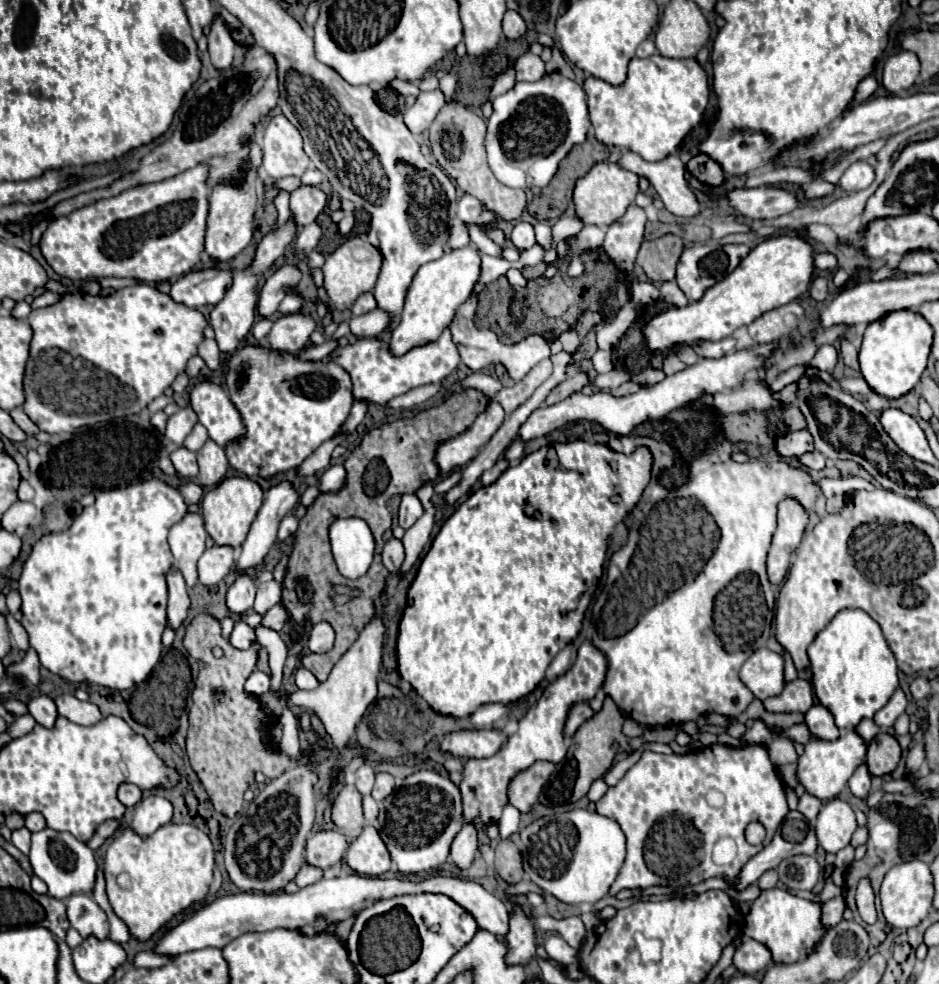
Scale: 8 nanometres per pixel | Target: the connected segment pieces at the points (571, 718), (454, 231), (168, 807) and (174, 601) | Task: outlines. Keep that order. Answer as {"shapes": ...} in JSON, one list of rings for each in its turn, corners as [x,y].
{"shapes":[[[[580,702],[580,704],[574,704],[568,712],[568,720],[566,720],[566,726],[564,726],[564,736],[570,738],[574,736],[574,732],[578,730],[578,726],[586,720],[590,720],[594,716],[594,710],[590,708],[590,704],[586,702]]],[[[456,222],[450,228],[450,240],[448,240],[448,244],[450,244],[450,248],[464,248],[464,246],[472,244],[470,234],[468,234],[468,226],[464,222]]],[[[154,794],[142,798],[142,802],[136,804],[128,828],[132,828],[138,836],[150,836],[152,832],[156,832],[156,828],[168,824],[170,818],[172,818],[172,804],[166,798]]],[[[170,568],[170,572],[166,574],[166,582],[168,582],[168,624],[176,630],[178,626],[182,626],[188,614],[190,598],[178,568]]]]}

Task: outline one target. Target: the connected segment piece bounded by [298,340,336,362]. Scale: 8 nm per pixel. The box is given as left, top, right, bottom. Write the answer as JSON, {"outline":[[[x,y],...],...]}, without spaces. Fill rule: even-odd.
{"outline":[[[326,340],[326,342],[320,344],[320,346],[306,346],[298,356],[300,356],[300,360],[318,362],[318,360],[322,360],[326,354],[334,352],[334,348],[336,348],[336,340]]]}

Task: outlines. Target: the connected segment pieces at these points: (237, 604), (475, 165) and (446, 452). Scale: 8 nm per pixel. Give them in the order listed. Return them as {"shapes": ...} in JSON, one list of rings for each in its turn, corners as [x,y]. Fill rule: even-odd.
{"shapes":[[[[240,574],[236,582],[228,588],[226,594],[226,604],[232,614],[244,614],[246,610],[252,608],[254,604],[254,594],[256,594],[256,584],[250,576]]],[[[456,102],[446,104],[436,120],[430,126],[430,144],[432,154],[436,156],[438,164],[446,170],[446,174],[456,180],[456,184],[462,188],[462,192],[476,196],[480,202],[484,202],[490,210],[498,212],[504,220],[516,220],[520,218],[522,210],[526,208],[526,194],[524,190],[508,188],[496,180],[496,176],[490,172],[486,162],[486,150],[484,150],[484,136],[486,136],[486,120],[474,114],[472,110],[458,106]]],[[[490,402],[490,406],[476,418],[476,422],[458,436],[442,440],[436,446],[436,466],[440,476],[454,472],[456,468],[466,466],[478,450],[492,438],[492,434],[500,428],[504,420],[504,410],[498,402]]]]}

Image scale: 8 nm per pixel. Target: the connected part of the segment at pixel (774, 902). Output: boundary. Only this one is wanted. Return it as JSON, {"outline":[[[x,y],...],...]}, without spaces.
{"outline":[[[782,888],[762,890],[762,894],[752,902],[750,914],[746,916],[744,936],[750,936],[764,944],[770,950],[774,964],[794,964],[804,960],[826,934],[826,926],[822,924],[820,916],[822,916],[820,902],[792,896]]]}

